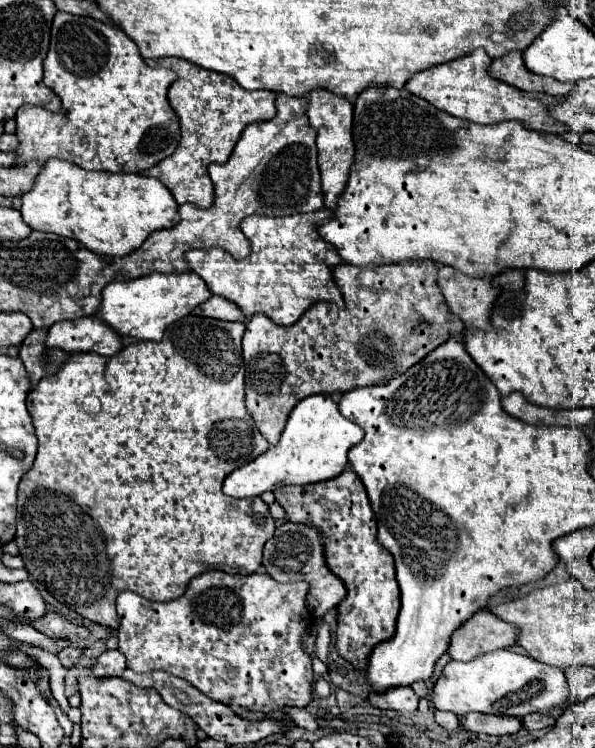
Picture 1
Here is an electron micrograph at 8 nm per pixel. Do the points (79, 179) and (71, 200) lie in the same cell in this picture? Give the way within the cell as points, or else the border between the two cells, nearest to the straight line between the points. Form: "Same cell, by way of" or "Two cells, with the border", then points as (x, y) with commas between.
Same cell, by way of (74, 190)

